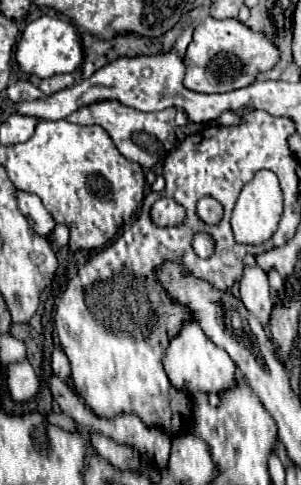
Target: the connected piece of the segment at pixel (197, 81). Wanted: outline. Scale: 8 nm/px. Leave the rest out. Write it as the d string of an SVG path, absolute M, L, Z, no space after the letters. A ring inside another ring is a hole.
M207 17L205 21L201 21L195 27L193 41L187 47L187 53L185 53L187 73L185 73L183 85L191 91L197 91L197 93L227 93L227 91L251 85L255 81L255 75L263 73L263 71L269 71L277 63L277 59L279 59L277 47L271 41L267 41L263 33L253 33L249 27L239 23L237 19L219 21L219 19Z

